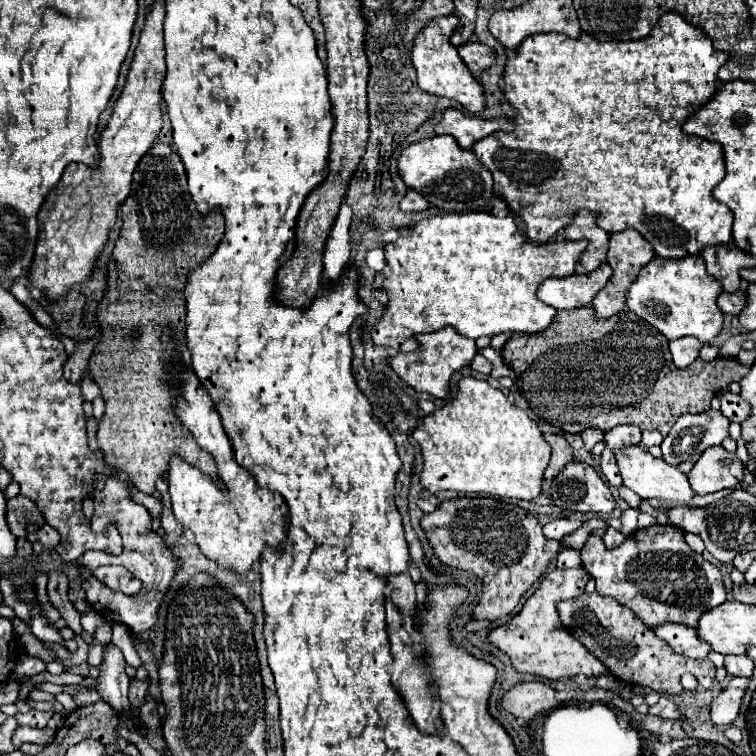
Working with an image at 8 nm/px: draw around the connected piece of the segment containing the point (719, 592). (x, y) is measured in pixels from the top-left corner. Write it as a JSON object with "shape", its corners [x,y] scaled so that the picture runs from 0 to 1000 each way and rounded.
{"shape":[[[881,693],[844,698],[812,728],[802,728],[796,712],[780,709],[767,728],[767,738],[770,751],[788,770],[788,783],[810,788],[860,831],[876,823],[921,831],[934,804],[947,804],[960,794],[952,754],[905,717],[905,704],[899,698]]]}

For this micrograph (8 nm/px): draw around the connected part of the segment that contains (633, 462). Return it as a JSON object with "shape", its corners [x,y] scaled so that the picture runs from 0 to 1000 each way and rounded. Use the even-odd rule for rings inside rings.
{"shape":[[[847,590],[815,593],[812,603],[815,603],[820,630],[823,630],[823,640],[828,646],[833,646],[836,651],[841,651],[847,659],[852,659],[852,661],[870,659],[870,661],[878,661],[886,667],[913,667],[918,651],[910,640],[907,627],[902,627],[894,616],[881,614],[876,606],[865,606],[857,595],[849,595]]]}

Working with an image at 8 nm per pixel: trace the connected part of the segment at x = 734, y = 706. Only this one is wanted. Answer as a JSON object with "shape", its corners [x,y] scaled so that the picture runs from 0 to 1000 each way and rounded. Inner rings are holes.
{"shape":[[[968,897],[958,907],[958,913],[950,921],[944,921],[942,934],[939,934],[939,950],[947,960],[952,963],[968,960],[971,950],[976,947],[976,937],[979,937],[989,902],[992,902],[989,897]]]}

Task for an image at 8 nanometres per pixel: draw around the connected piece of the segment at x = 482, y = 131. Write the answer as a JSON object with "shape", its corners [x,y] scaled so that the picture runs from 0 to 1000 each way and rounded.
{"shape":[[[590,143],[585,148],[582,161],[574,167],[577,177],[595,177],[603,183],[608,196],[622,196],[627,188],[648,180],[656,172],[677,172],[677,161],[672,156],[651,156],[640,159],[632,153],[619,153],[608,146]]]}

